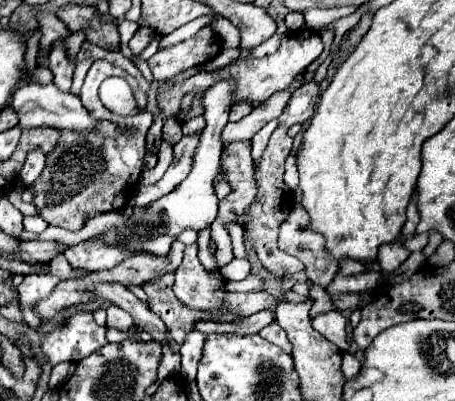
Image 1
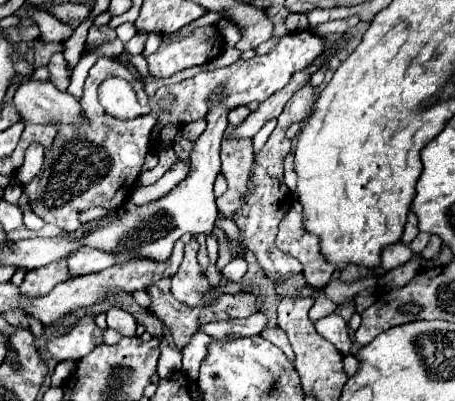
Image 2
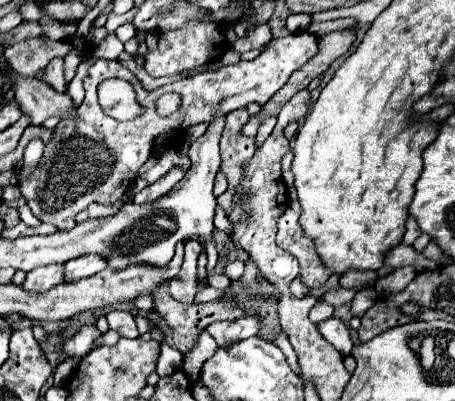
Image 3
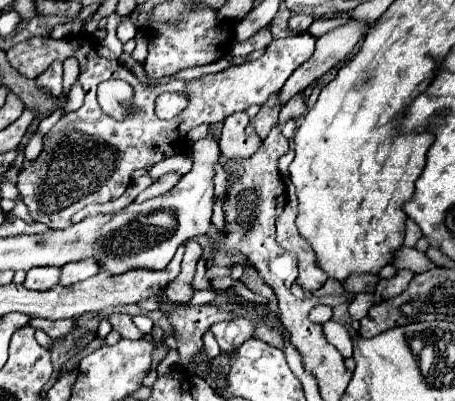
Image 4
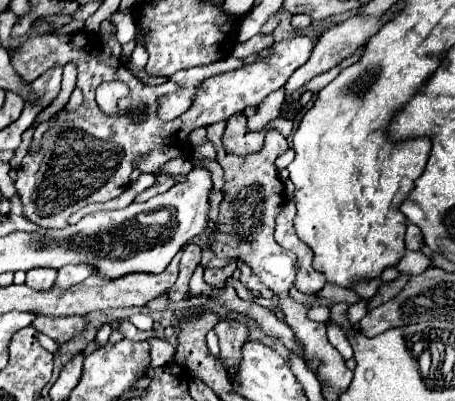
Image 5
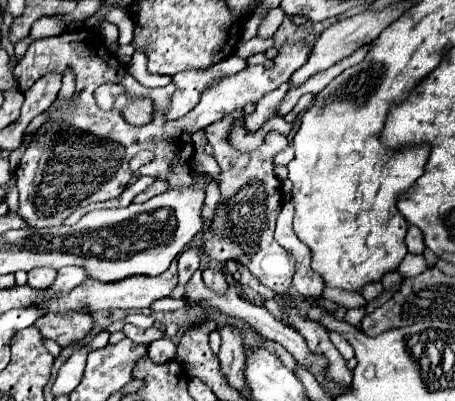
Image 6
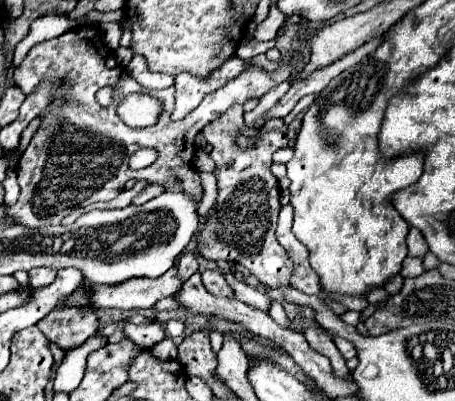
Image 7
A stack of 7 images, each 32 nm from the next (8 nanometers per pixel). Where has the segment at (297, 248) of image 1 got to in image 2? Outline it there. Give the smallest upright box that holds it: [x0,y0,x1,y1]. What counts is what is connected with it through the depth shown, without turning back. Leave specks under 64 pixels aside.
[276,202,336,286]

